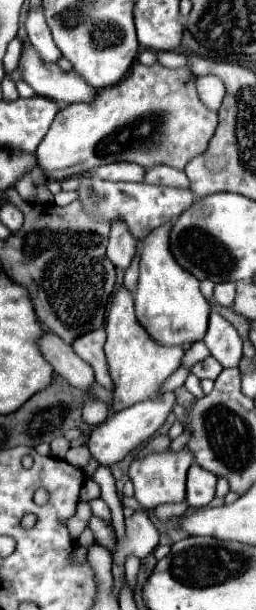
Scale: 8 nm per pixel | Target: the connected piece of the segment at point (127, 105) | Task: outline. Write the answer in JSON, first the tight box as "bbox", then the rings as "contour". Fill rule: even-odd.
{"bbox":[37,61,217,181],"contour":[[[139,61],[133,63],[131,73],[127,73],[117,85],[105,87],[97,91],[93,103],[73,103],[65,105],[55,121],[51,123],[47,137],[37,147],[37,163],[45,171],[47,177],[53,177],[57,181],[89,173],[91,169],[115,161],[131,161],[145,169],[151,169],[153,165],[169,165],[175,169],[183,169],[193,157],[207,151],[211,137],[217,129],[217,111],[211,111],[203,105],[197,93],[195,75],[187,67],[169,69],[159,63],[155,65],[143,65]]]}

